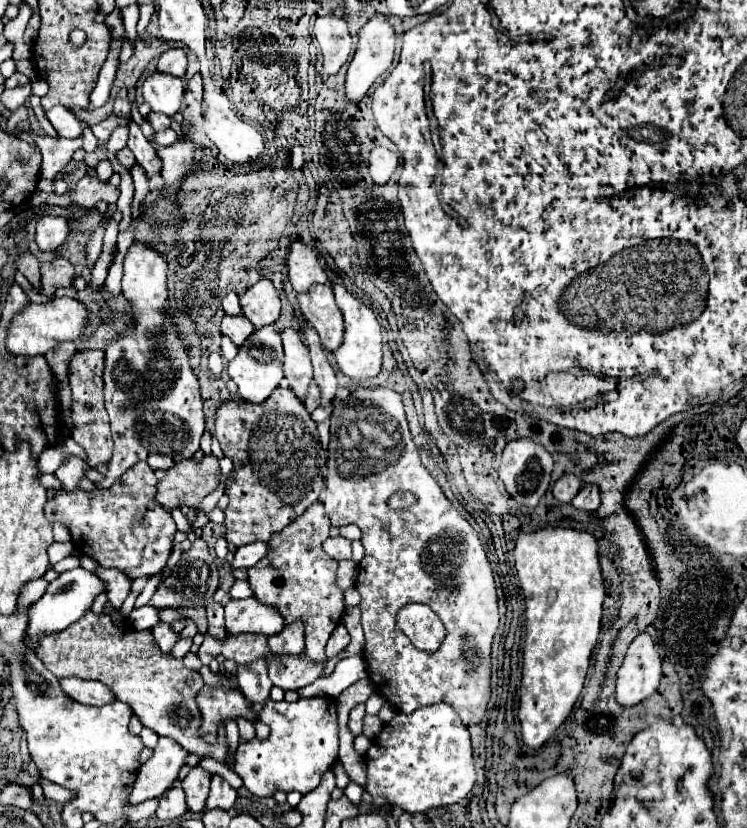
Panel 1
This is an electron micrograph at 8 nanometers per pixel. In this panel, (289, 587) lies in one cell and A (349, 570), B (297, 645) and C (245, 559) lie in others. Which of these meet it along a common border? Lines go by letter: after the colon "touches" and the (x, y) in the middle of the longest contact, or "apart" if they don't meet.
A: touches (336, 577)
B: touches (304, 629)
C: touches (261, 558)

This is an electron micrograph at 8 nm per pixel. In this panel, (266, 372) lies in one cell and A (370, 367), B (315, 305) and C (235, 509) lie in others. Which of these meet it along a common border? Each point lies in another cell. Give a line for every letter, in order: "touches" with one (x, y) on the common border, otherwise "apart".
A: apart
B: apart
C: touches (259, 402)

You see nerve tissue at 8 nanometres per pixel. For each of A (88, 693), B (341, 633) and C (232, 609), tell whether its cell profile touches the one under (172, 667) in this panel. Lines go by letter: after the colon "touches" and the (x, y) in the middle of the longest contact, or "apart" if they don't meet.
A: touches (93, 679)
B: apart
C: apart

